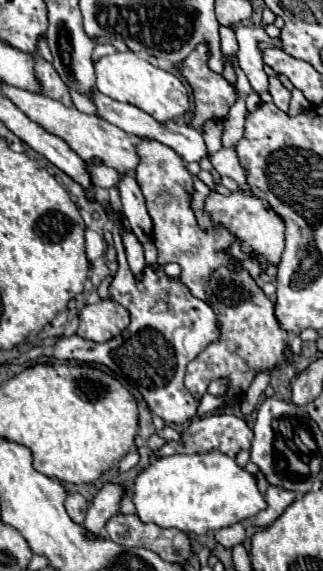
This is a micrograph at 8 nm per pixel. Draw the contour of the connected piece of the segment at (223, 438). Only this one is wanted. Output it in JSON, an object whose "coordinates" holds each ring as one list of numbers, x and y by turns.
{"coordinates":[[216,412,204,418,192,420,190,428,182,434,184,446,168,442,156,454,170,456,176,452,212,452,220,450,222,454,236,456,240,450,248,450,252,444,252,430,248,424,234,414]]}

